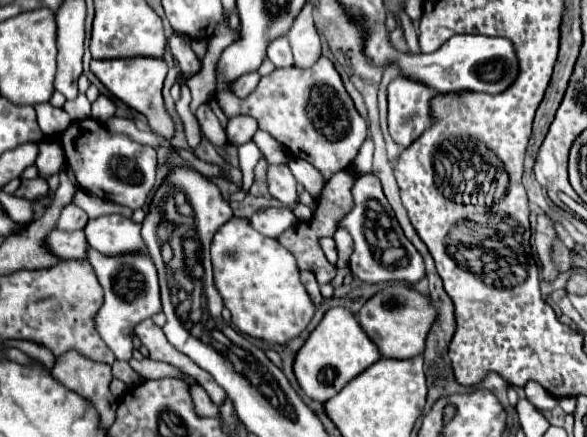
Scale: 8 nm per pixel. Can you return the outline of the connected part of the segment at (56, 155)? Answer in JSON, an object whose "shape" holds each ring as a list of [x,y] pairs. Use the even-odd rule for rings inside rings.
{"shape":[[[48,137],[40,143],[40,153],[36,159],[36,165],[40,169],[40,177],[48,177],[52,173],[60,173],[60,169],[64,167],[66,159],[64,159],[64,151],[60,147],[60,143],[54,137]]]}

